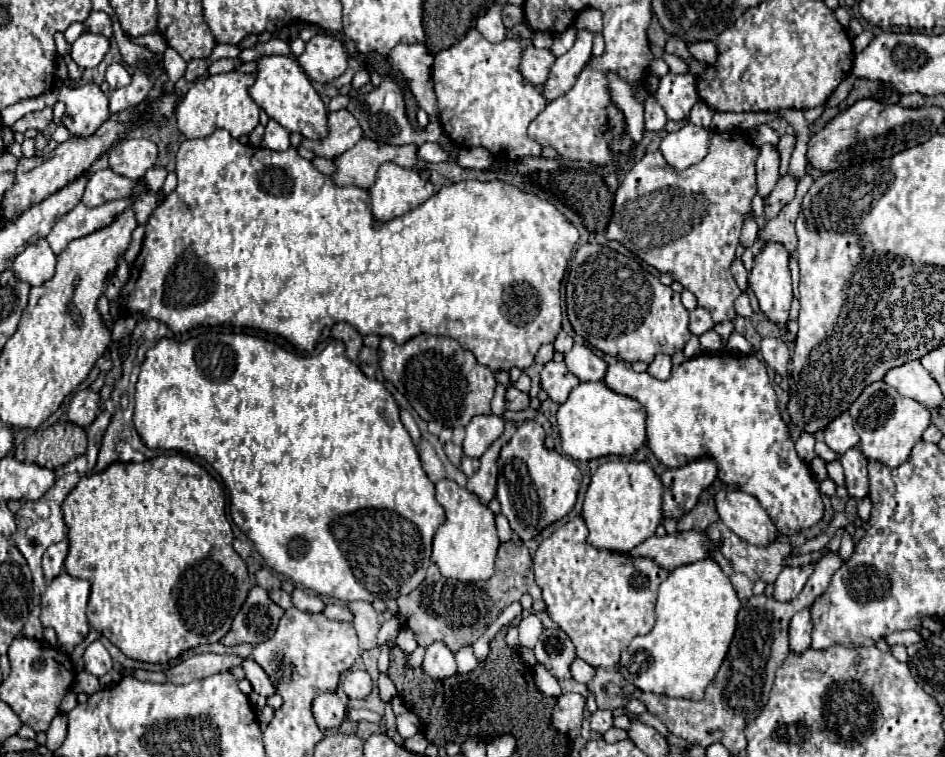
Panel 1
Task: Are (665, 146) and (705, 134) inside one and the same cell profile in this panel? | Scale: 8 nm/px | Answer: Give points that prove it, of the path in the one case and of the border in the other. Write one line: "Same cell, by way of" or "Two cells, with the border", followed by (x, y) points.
Same cell, by way of (685, 144)

